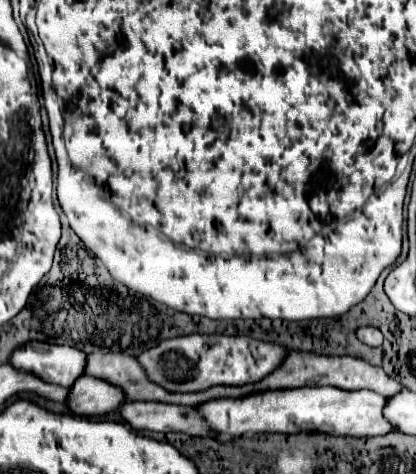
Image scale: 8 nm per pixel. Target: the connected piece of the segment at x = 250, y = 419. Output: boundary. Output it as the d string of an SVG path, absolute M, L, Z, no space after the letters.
M287 388L271 392L255 392L245 398L221 398L203 402L197 410L205 416L209 428L217 434L243 436L267 432L323 432L333 436L381 436L393 430L381 410L385 398L371 390L343 392L339 388Z

